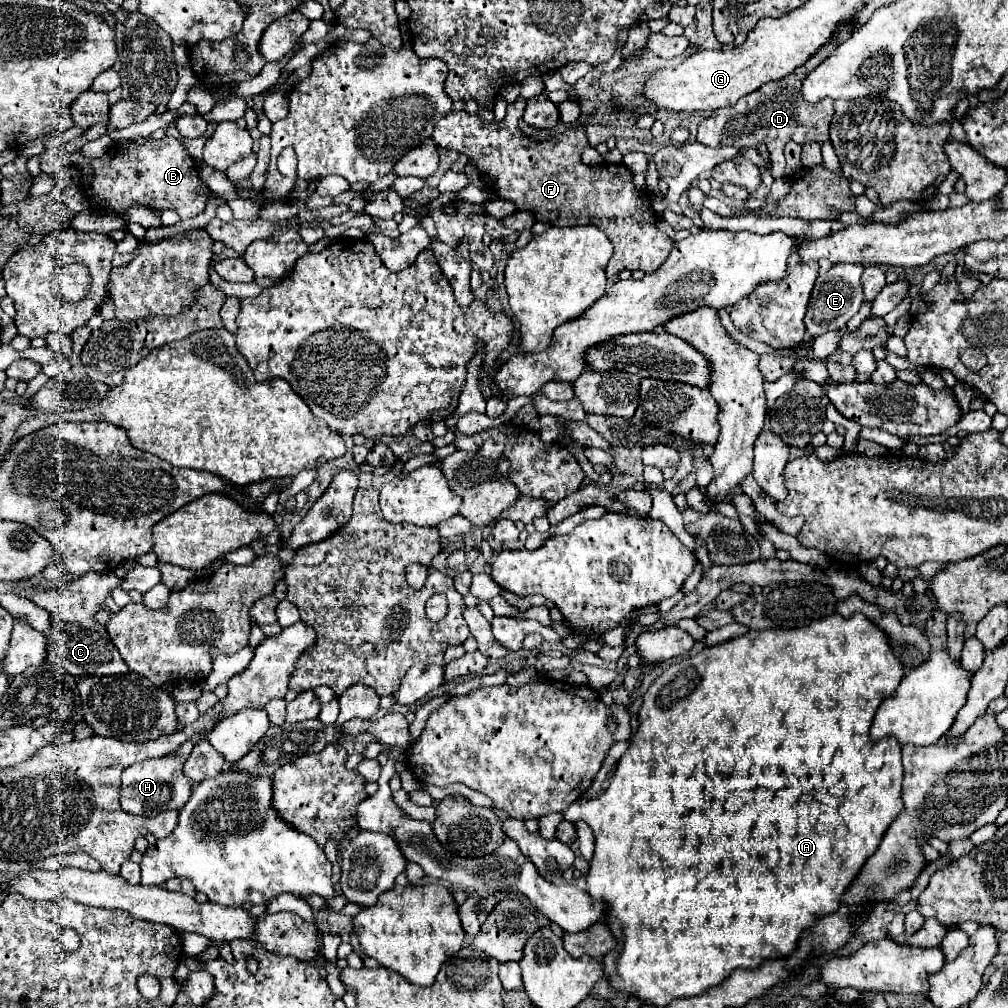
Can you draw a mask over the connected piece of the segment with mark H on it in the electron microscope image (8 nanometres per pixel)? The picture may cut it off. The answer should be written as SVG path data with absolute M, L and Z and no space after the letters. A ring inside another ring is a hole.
M175 752L157 760L147 760L125 768L121 776L121 808L129 814L151 818L167 810L181 810L191 796L191 780L183 778L183 764L187 754ZM183 778L183 780L177 780Z

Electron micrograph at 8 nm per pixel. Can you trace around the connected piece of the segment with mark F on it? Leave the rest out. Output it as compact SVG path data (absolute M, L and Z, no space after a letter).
M508 104L505 120L501 124L487 124L479 114L467 114L465 110L449 112L449 116L443 116L437 122L433 140L443 148L463 152L469 156L469 160L475 160L479 164L481 174L485 174L491 180L491 188L495 188L501 198L515 202L519 210L533 210L537 214L537 222L549 222L553 226L581 226L581 224L599 226L615 246L613 258L607 264L609 278L613 278L621 270L643 270L643 272L657 270L669 256L673 248L673 240L669 240L663 232L655 228L653 210L641 212L637 208L641 194L637 192L631 180L631 170L623 164L605 164L605 162L599 166L585 166L581 162L581 154L589 144L583 126L577 126L553 140L537 144L519 132L518 123L519 120L511 118L511 104Z

